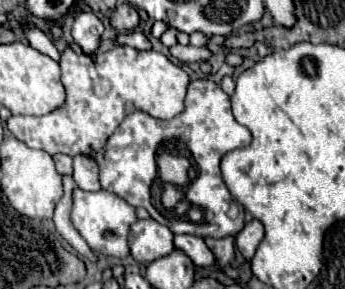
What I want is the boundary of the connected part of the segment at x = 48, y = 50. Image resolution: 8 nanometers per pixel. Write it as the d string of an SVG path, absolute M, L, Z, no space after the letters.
M32 26L32 28L26 30L26 38L28 38L28 44L30 44L32 48L36 48L38 52L42 52L42 54L54 58L54 60L60 58L60 52L58 52L56 46L52 44L52 40L46 38L46 34L44 34L42 30L38 30L36 26Z

